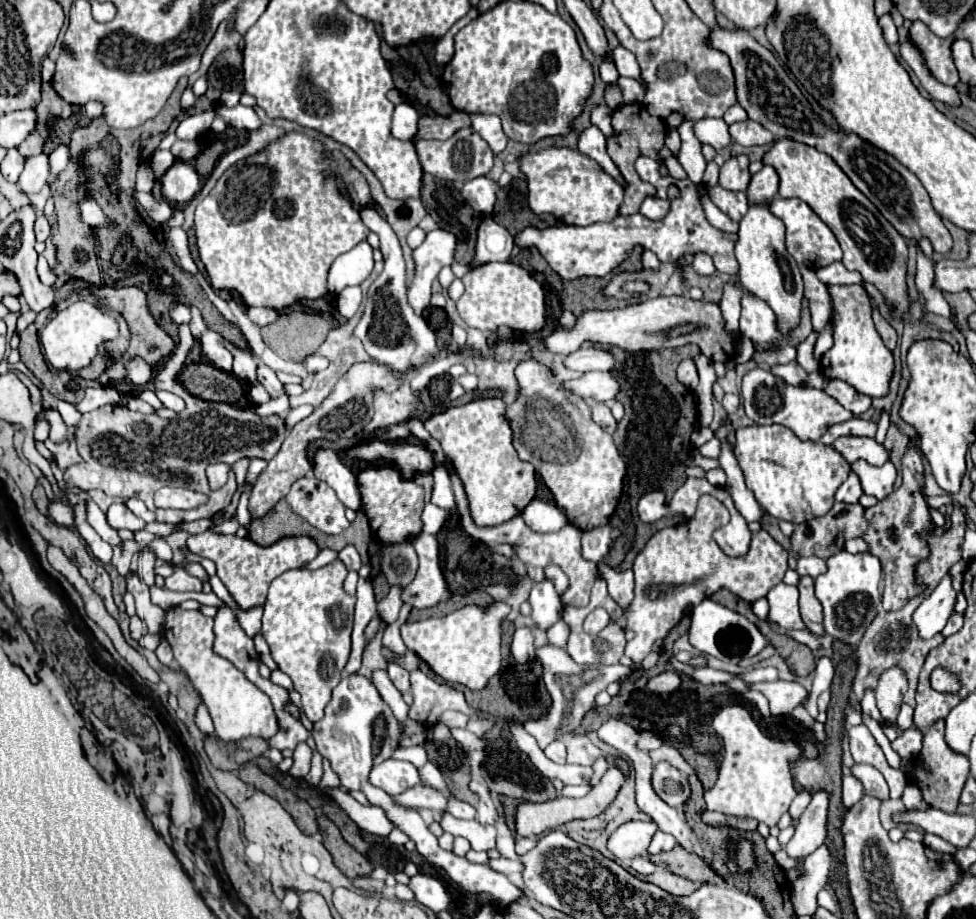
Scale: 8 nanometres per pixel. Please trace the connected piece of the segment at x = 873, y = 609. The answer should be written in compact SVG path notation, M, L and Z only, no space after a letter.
M841 550L827 558L827 572L815 578L815 596L823 606L823 628L825 634L833 636L839 642L845 642L851 648L857 648L865 630L877 616L881 604L881 564L869 554L849 554Z

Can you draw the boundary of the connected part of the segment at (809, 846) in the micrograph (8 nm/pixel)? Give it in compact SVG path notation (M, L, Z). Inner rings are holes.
M815 792L811 798L811 804L803 812L803 816L795 828L793 838L785 846L787 854L793 860L797 860L797 864L787 872L789 880L797 878L797 872L803 866L805 858L809 854L813 854L825 842L825 836L827 836L825 824L827 824L827 794Z

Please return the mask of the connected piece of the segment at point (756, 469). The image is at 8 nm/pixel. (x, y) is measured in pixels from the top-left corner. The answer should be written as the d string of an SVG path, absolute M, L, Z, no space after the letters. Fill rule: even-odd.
M747 426L735 432L735 458L745 476L747 488L755 494L759 506L777 520L801 524L823 516L833 506L837 488L849 474L849 462L821 442L803 442L785 426Z

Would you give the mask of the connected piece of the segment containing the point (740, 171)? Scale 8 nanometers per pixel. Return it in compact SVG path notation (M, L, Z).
M733 156L729 158L719 172L719 186L725 190L745 190L749 184L749 158L747 156Z

